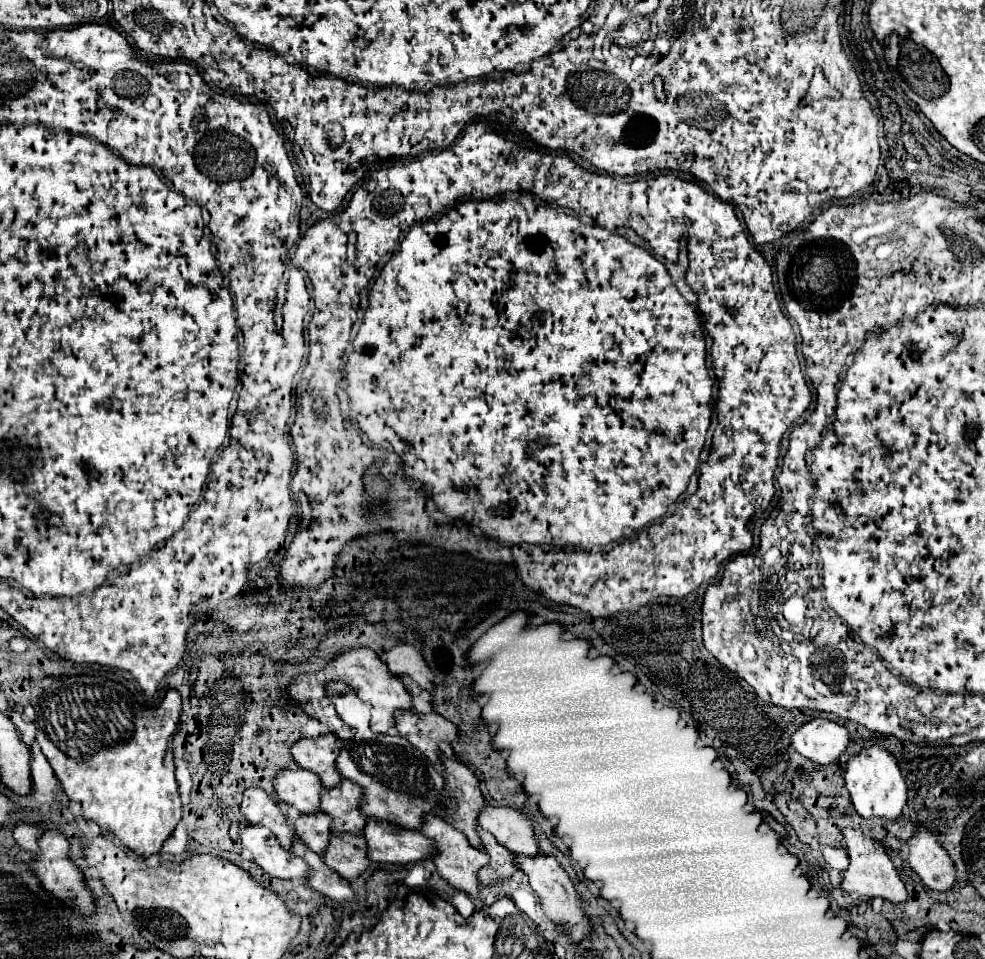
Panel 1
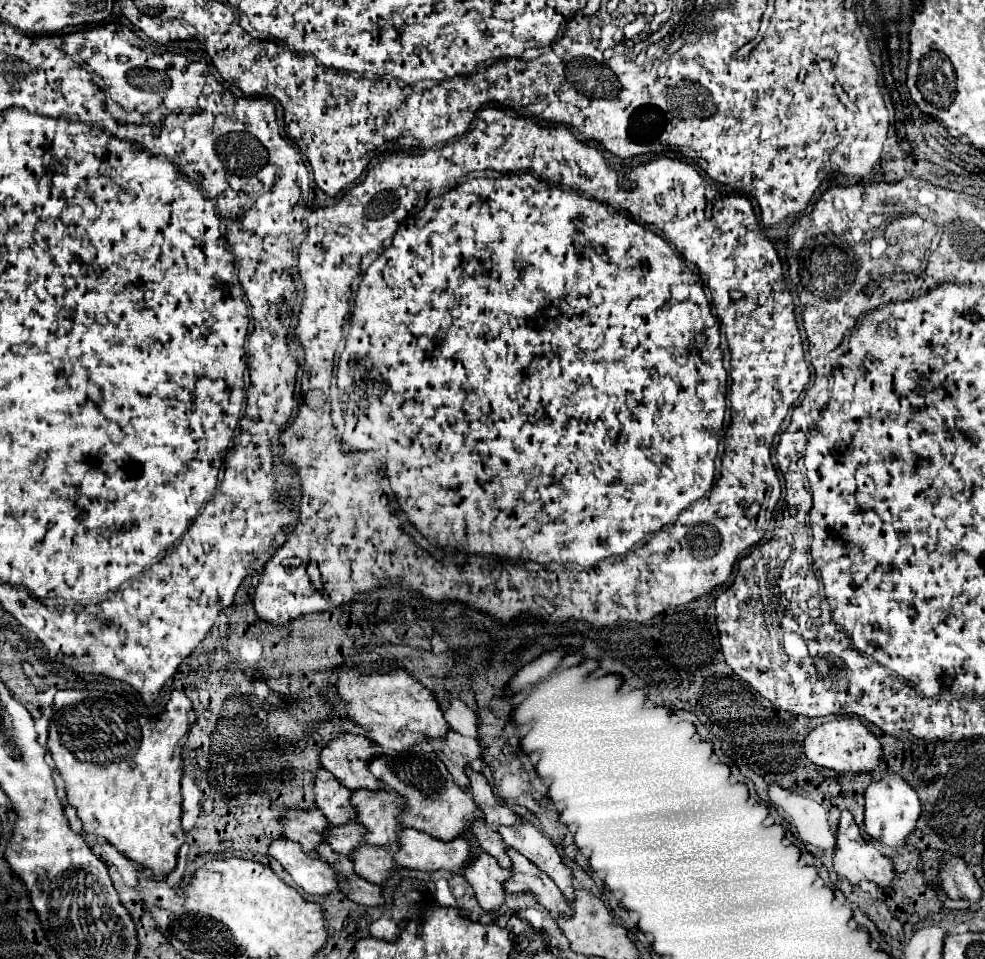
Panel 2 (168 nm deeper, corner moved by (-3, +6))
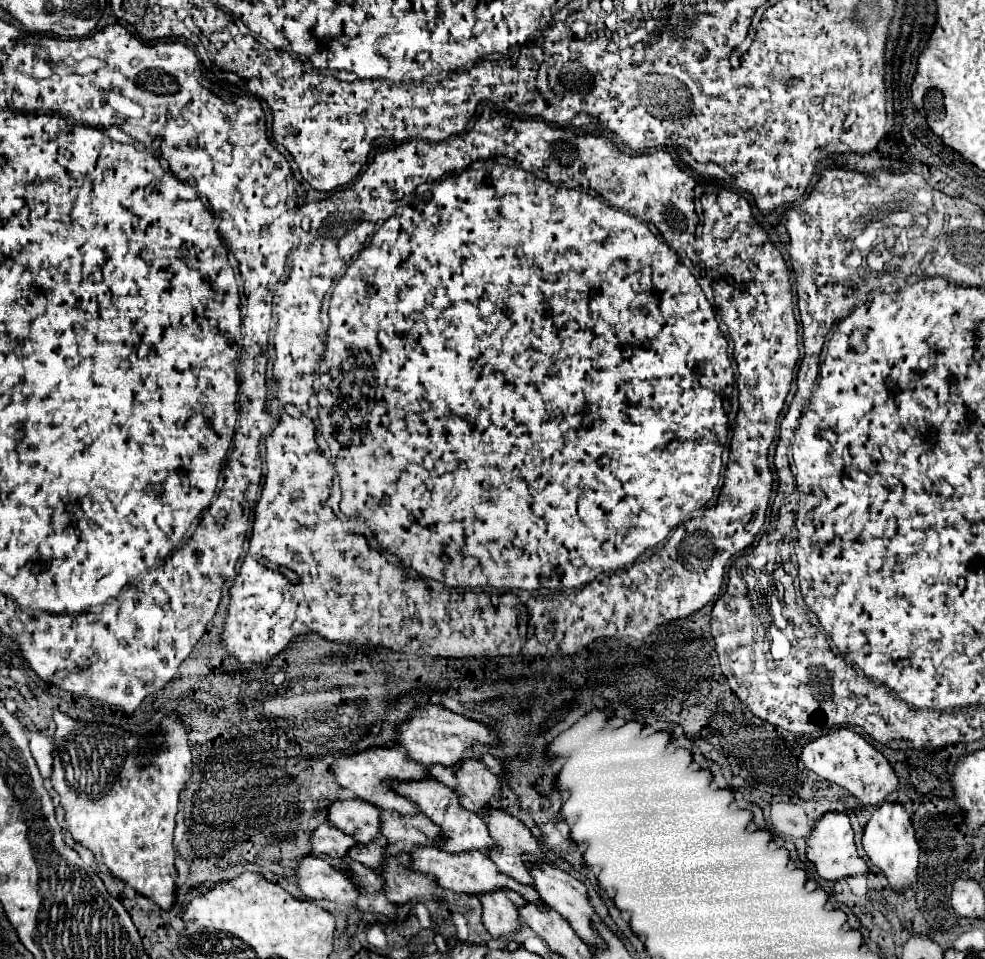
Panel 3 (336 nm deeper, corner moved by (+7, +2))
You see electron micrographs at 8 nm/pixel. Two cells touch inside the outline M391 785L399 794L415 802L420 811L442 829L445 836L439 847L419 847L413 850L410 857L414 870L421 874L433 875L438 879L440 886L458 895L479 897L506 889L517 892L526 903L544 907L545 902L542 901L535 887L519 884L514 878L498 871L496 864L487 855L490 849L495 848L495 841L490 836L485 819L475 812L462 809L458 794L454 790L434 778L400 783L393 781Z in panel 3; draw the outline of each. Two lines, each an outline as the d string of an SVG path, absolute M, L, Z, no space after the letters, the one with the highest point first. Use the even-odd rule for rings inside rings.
M427 778L427 780L400 783L393 781L391 785L394 786L394 789L399 794L415 802L420 808L420 811L442 829L443 835L445 836L441 843L439 843L439 848L442 850L451 854L471 852L474 850L488 853L490 849L495 848L495 841L490 836L485 819L475 814L475 812L462 809L458 794L442 782L434 778Z
M419 847L413 850L410 857L411 866L413 866L414 870L421 872L421 874L433 875L435 879L438 879L440 886L443 886L445 890L455 892L455 894L479 897L497 892L497 890L506 889L517 892L526 900L526 903L534 904L538 907L544 907L545 905L535 887L519 884L514 878L499 872L496 864L490 860L487 853L474 850L451 854L439 847Z

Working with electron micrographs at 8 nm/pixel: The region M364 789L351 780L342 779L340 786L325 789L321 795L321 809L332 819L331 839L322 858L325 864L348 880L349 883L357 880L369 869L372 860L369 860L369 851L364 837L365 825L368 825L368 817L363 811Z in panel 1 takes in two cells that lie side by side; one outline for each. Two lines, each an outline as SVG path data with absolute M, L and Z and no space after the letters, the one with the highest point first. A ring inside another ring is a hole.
M342 779L340 786L325 789L321 809L332 819L332 835L364 835L368 817L363 811L364 789L351 780Z
M352 834L331 835L330 843L322 858L325 864L348 880L357 880L369 869L369 851L364 835Z

